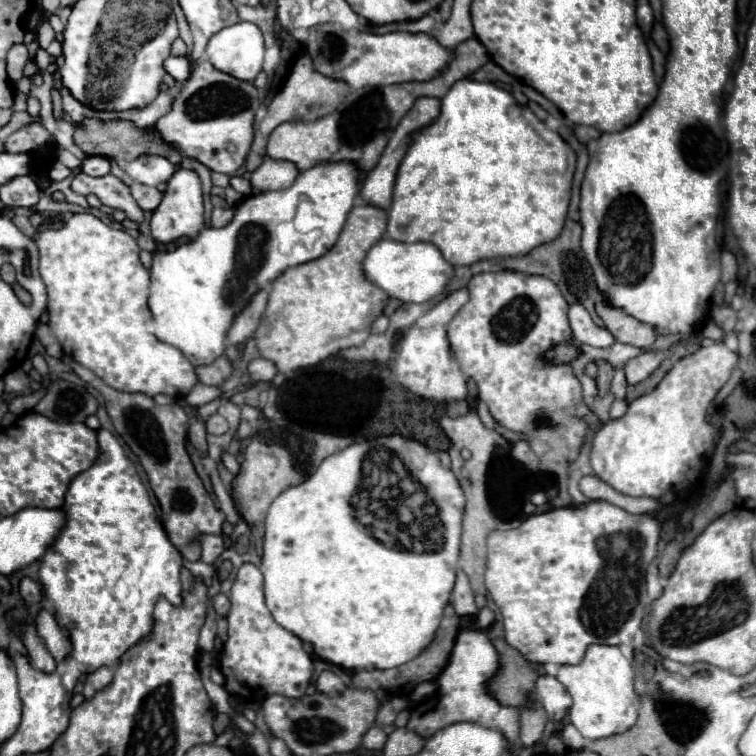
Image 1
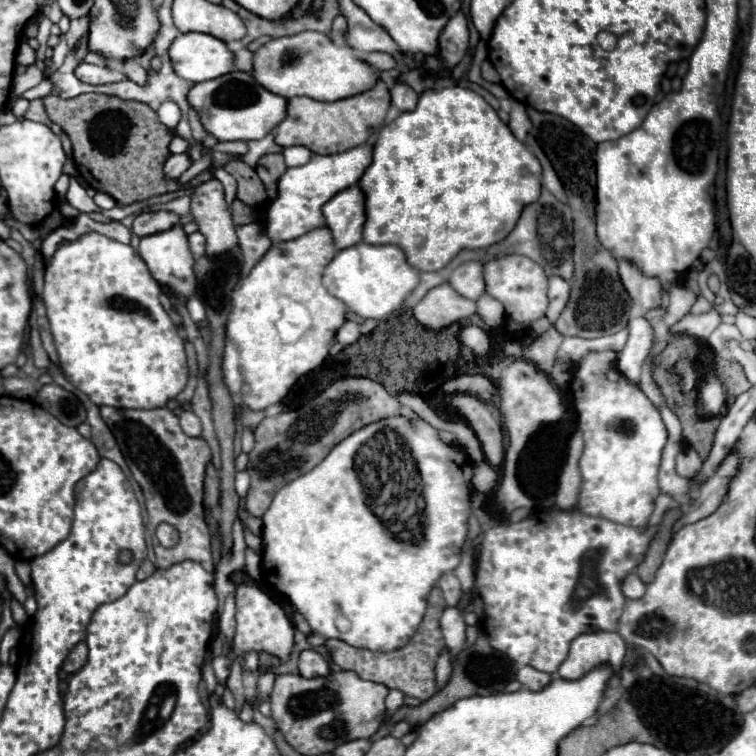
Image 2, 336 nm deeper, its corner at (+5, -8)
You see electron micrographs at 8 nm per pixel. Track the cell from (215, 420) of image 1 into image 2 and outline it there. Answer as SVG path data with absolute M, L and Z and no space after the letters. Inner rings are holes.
M184 410L178 418L180 418L182 430L184 430L188 436L200 436L200 434L202 434L202 422L200 422L200 418L198 418L194 412Z

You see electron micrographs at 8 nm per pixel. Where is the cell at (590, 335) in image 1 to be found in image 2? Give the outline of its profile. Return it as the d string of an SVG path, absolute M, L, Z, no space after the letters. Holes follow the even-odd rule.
M552 276L550 288L548 288L548 298L550 298L548 312L562 312L562 308L568 304L568 298L570 298L570 284L566 284L558 276Z

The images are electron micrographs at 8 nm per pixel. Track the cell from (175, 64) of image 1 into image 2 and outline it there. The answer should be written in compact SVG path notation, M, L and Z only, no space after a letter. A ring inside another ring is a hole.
M166 100L158 108L158 116L160 116L160 122L164 126L168 126L170 130L174 130L176 124L178 124L178 120L180 120L180 108L178 108L178 104L174 100Z

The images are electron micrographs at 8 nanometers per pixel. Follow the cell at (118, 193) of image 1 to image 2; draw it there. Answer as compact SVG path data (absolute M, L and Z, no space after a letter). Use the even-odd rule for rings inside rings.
M144 212L134 218L132 232L142 238L142 236L150 236L154 232L172 228L176 224L178 224L178 216L172 212Z

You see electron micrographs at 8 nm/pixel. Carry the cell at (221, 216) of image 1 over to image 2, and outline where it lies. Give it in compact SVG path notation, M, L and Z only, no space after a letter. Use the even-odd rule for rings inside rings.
M194 232L188 236L188 242L190 242L190 250L196 254L196 256L202 256L204 254L204 248L206 248L206 238L200 234L200 232Z

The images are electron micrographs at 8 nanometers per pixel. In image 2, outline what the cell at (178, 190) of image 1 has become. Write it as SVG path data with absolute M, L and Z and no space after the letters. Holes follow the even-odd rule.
M180 224L164 230L164 232L158 232L158 234L150 234L150 236L144 236L140 240L140 246L138 246L138 254L140 258L146 262L150 274L154 276L154 280L162 286L168 286L172 292L176 294L182 294L184 298L192 296L194 294L194 272L192 272L192 266L194 266L194 256L192 256L192 250L188 246L188 234L182 230Z

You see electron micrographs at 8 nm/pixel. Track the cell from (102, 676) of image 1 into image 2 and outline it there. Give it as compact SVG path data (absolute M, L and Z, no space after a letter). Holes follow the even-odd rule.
M80 642L80 644L70 652L70 656L68 656L68 660L64 661L62 669L70 675L78 672L78 670L86 664L86 656L88 656L88 648L86 648L84 642Z

